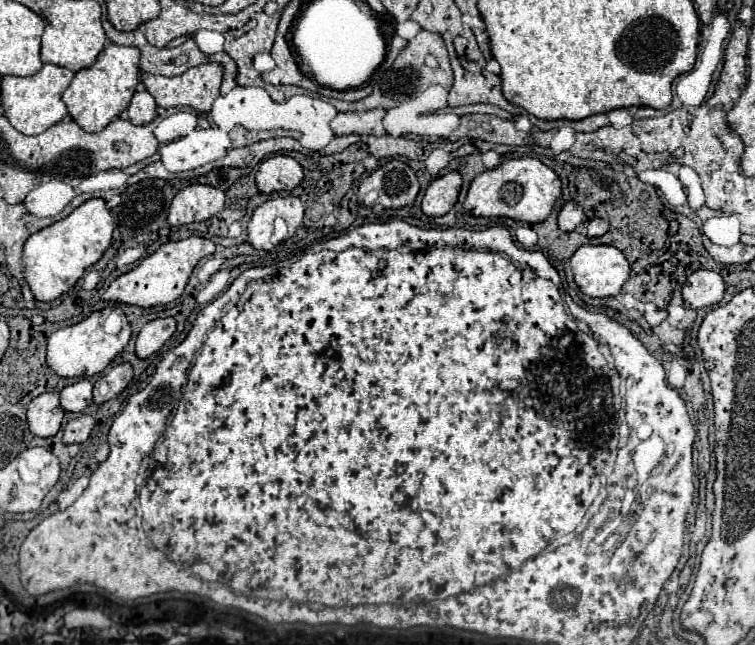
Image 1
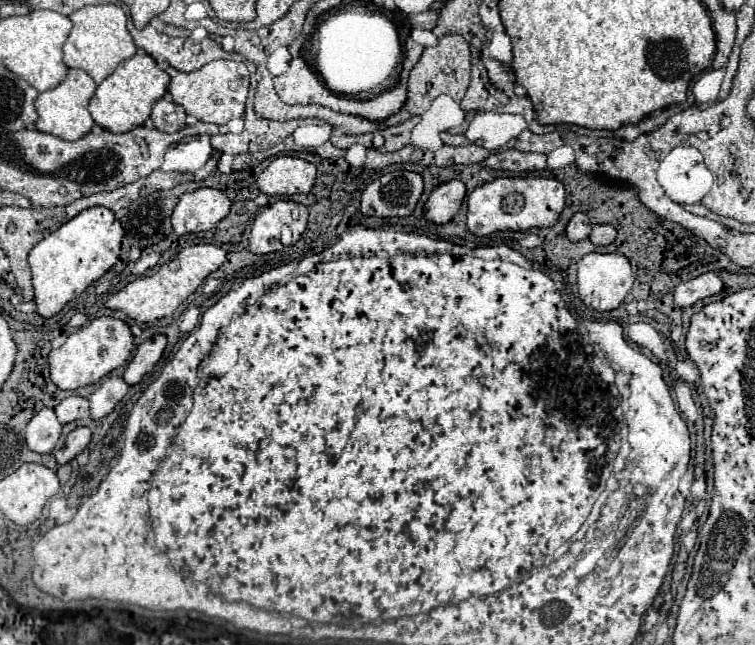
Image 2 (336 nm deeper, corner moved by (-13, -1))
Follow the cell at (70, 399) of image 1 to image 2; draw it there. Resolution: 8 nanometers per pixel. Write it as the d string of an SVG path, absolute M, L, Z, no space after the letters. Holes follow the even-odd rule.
M68 397L64 399L60 405L56 405L56 417L60 423L70 423L70 421L76 421L76 419L82 419L86 417L90 409L90 403L86 397Z

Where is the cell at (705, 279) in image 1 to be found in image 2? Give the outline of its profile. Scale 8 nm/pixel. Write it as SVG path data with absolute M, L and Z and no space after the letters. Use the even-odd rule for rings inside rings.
M704 273L692 281L680 283L674 289L674 303L678 307L690 307L702 299L718 295L722 291L722 281L716 273Z

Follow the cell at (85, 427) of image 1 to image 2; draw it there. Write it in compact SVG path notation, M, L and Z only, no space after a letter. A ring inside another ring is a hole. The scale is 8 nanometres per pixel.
M76 427L74 431L68 433L66 445L64 445L60 451L54 453L56 461L62 463L62 465L64 465L64 463L70 463L78 453L82 453L82 451L88 447L90 439L92 439L92 431L90 431L88 427Z

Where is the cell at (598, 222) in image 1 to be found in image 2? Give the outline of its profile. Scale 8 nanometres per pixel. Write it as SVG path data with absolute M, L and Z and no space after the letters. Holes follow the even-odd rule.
M594 225L588 239L594 245L610 245L616 239L616 229L612 225Z

